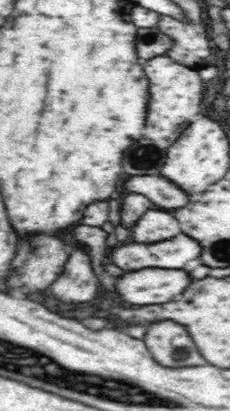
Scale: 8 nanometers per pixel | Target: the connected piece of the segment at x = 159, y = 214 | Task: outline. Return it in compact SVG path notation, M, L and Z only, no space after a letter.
M149 210L133 228L133 238L141 244L153 244L159 240L169 240L171 236L181 234L179 220L173 214L163 210Z

